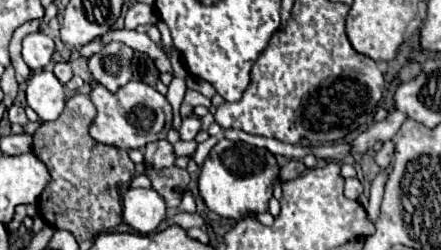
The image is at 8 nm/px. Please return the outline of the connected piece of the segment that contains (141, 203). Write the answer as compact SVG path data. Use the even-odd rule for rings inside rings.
M129 189L123 195L123 219L139 233L153 233L165 219L165 199L149 189Z

